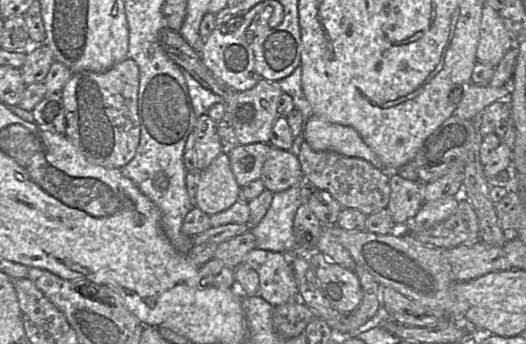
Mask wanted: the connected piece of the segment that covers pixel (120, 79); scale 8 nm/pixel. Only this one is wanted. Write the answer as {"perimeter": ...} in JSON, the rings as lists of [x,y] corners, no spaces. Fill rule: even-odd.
{"perimeter":[[[127,57],[105,72],[72,74],[60,95],[65,109],[65,136],[91,163],[120,169],[135,156],[140,140],[139,68]]]}

